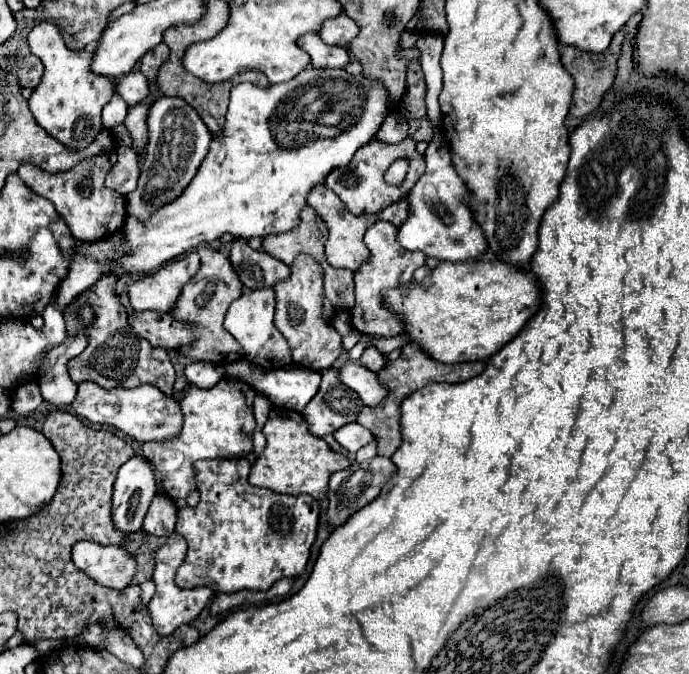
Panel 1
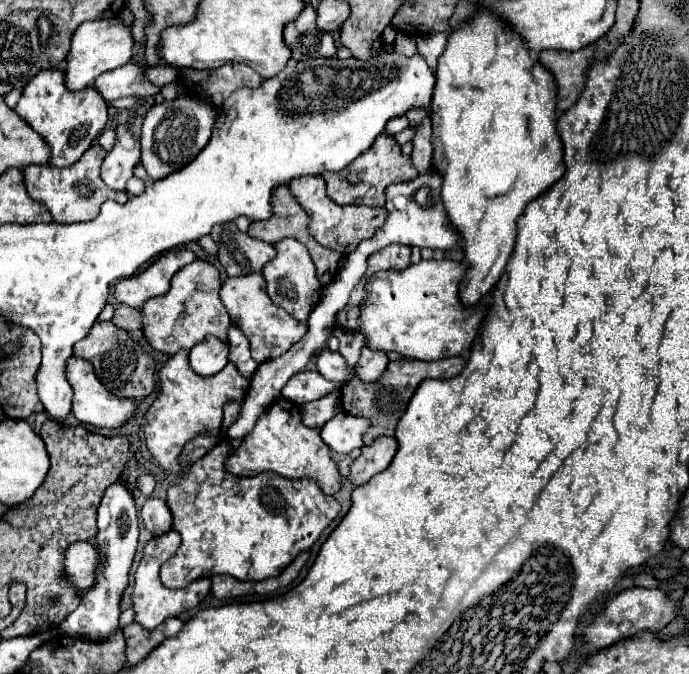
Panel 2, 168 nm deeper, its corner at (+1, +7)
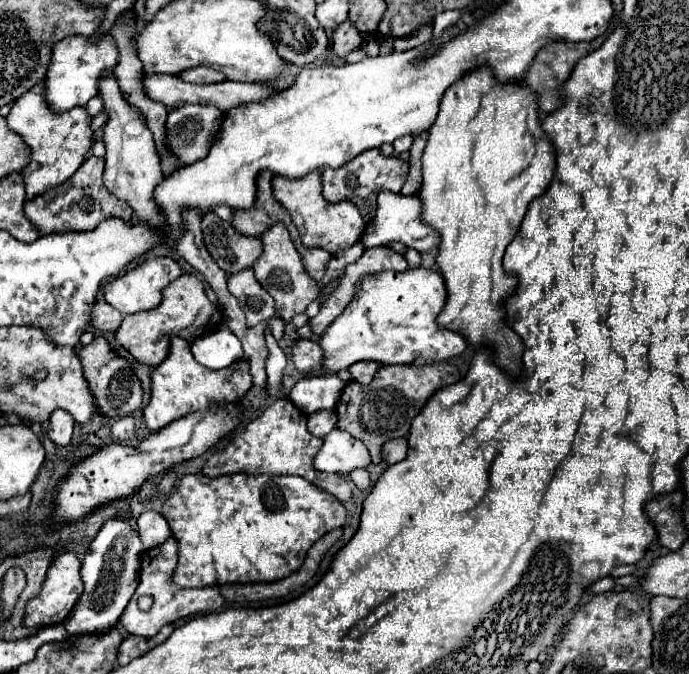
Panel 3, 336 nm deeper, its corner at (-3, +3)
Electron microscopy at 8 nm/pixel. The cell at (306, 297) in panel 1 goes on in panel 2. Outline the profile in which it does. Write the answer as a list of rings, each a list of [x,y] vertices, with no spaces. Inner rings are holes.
[[[286,237],[286,239],[274,243],[274,247],[276,247],[276,257],[270,263],[266,263],[262,269],[262,275],[266,281],[266,293],[274,305],[286,309],[298,321],[306,321],[310,311],[314,309],[314,305],[320,299],[320,287],[322,287],[320,281],[316,279],[314,263],[312,263],[306,247],[292,237]]]

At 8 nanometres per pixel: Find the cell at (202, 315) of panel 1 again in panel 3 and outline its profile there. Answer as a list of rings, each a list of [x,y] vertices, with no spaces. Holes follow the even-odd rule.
[[[182,275],[182,277],[172,281],[164,289],[164,299],[162,299],[162,303],[158,307],[154,307],[150,311],[140,311],[140,313],[124,315],[124,321],[122,321],[120,329],[116,331],[116,339],[140,363],[156,367],[168,355],[170,341],[174,337],[184,337],[186,341],[194,343],[194,339],[204,335],[200,331],[206,331],[206,333],[214,331],[222,323],[222,321],[214,321],[216,311],[218,311],[216,305],[212,305],[212,301],[206,295],[204,281],[198,279],[196,275]]]

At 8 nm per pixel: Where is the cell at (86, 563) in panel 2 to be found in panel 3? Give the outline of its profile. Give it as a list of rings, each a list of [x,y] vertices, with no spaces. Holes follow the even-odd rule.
[[[72,551],[60,553],[54,561],[54,565],[48,569],[44,587],[40,591],[38,597],[34,597],[28,605],[26,605],[26,617],[24,617],[24,625],[34,627],[34,625],[58,625],[64,623],[66,617],[70,615],[72,607],[76,605],[76,601],[80,599],[82,591],[84,591],[84,583],[80,579],[80,557]]]

